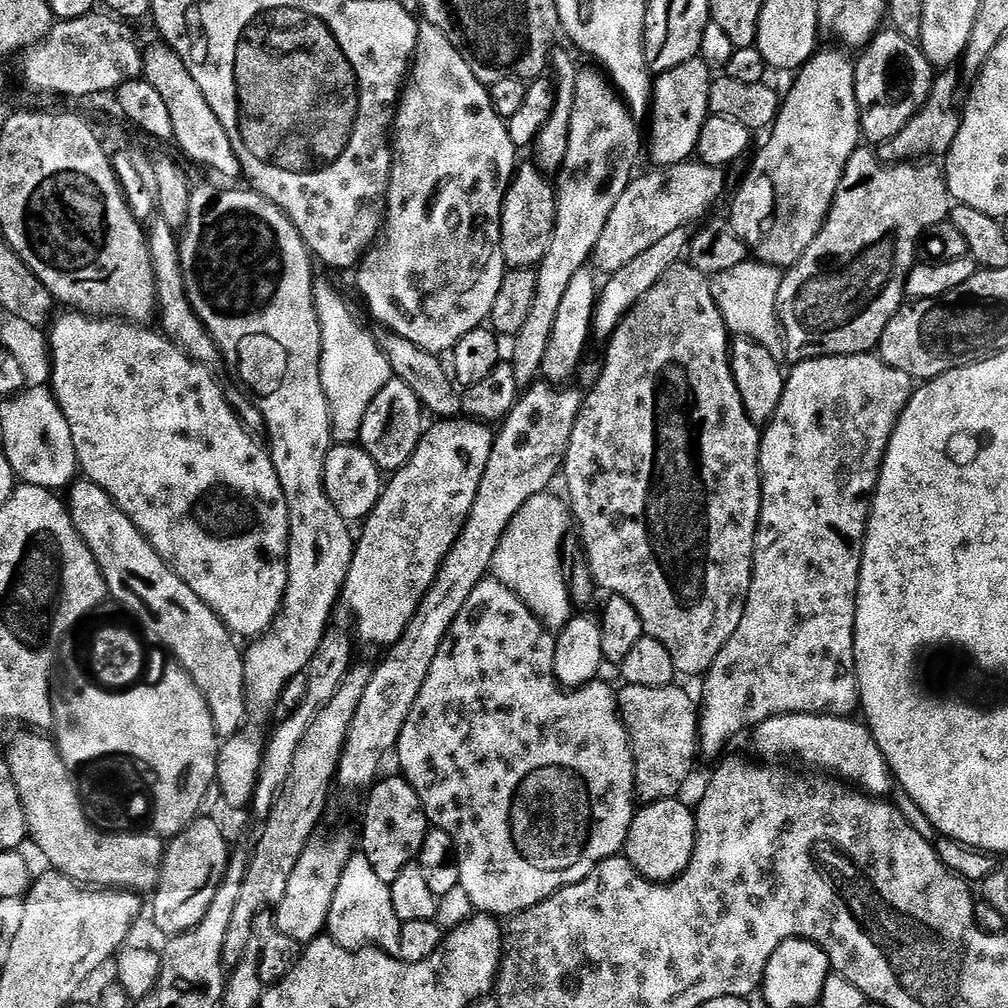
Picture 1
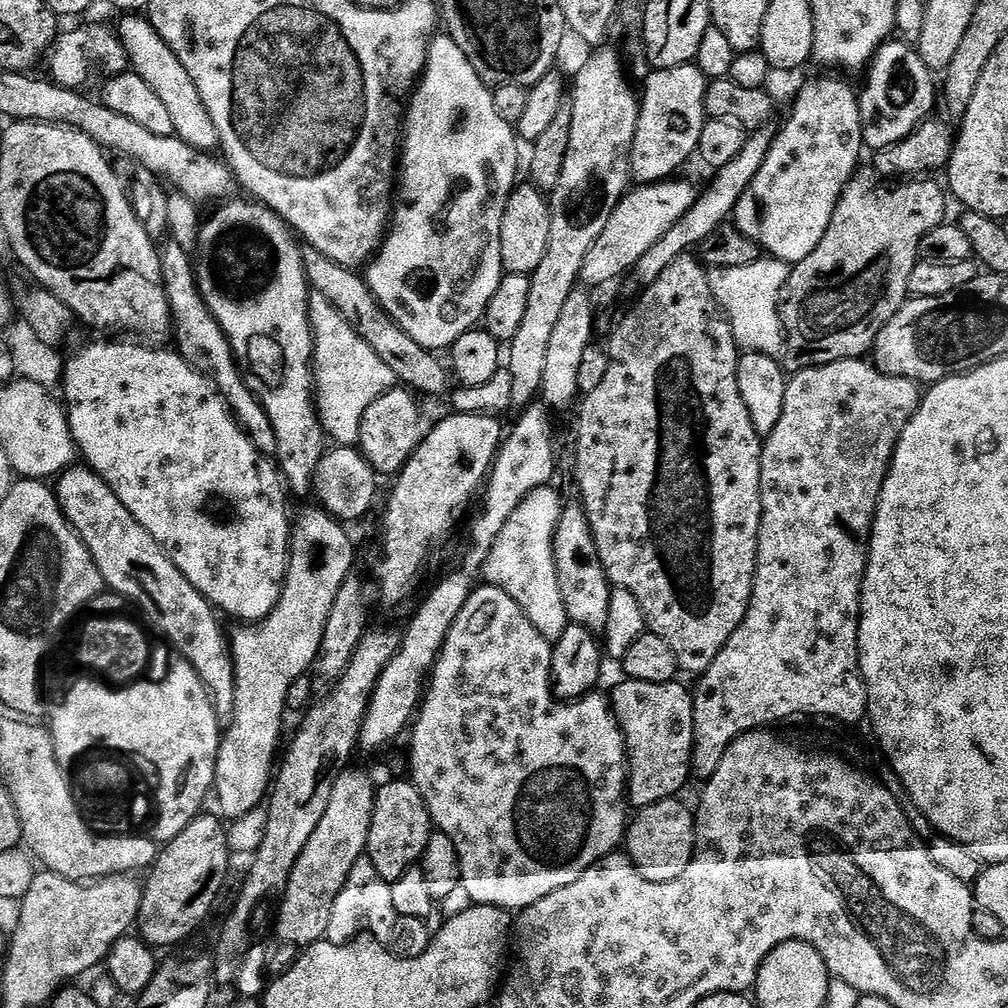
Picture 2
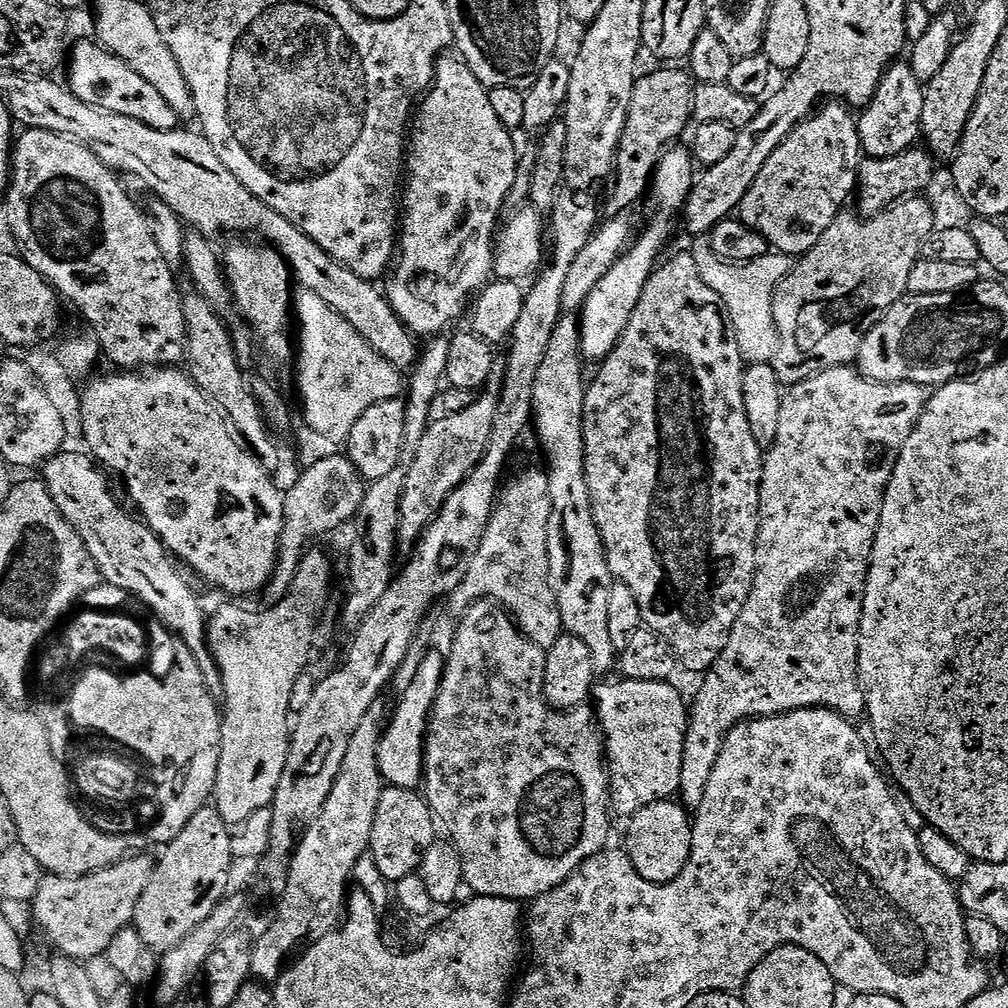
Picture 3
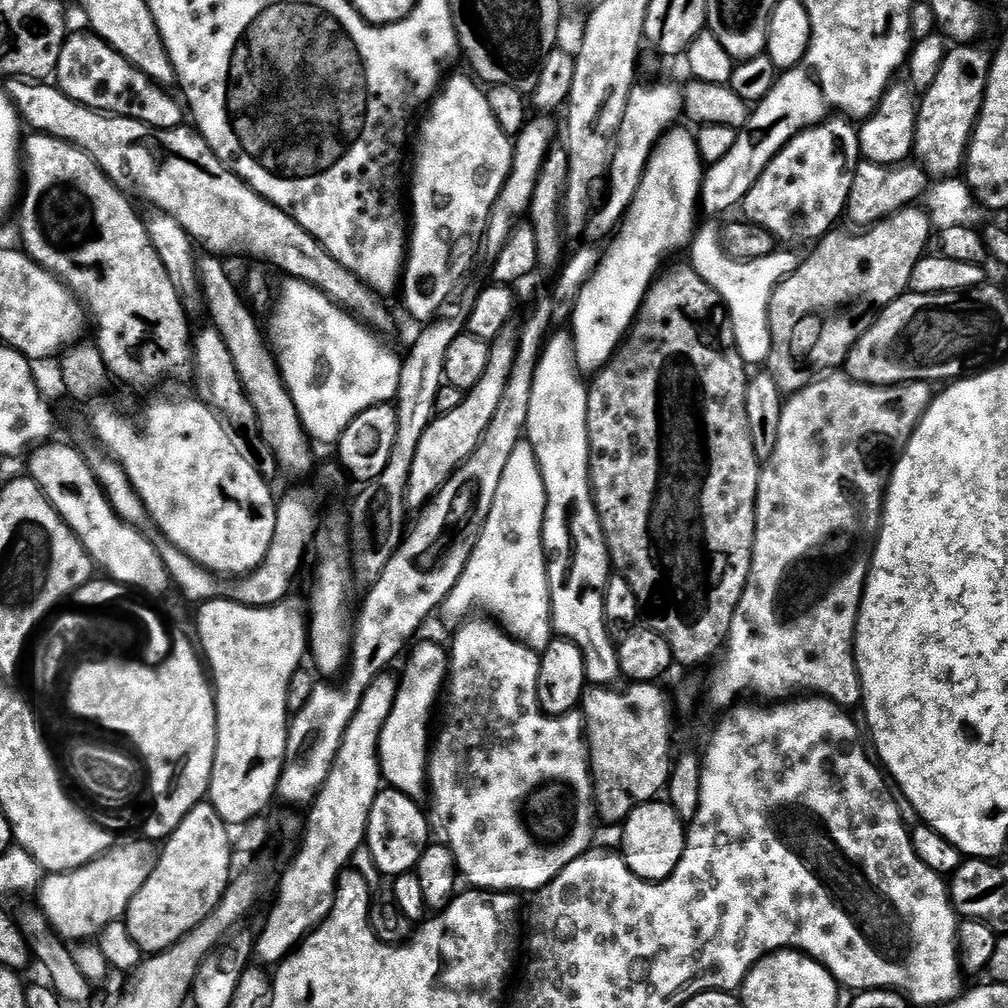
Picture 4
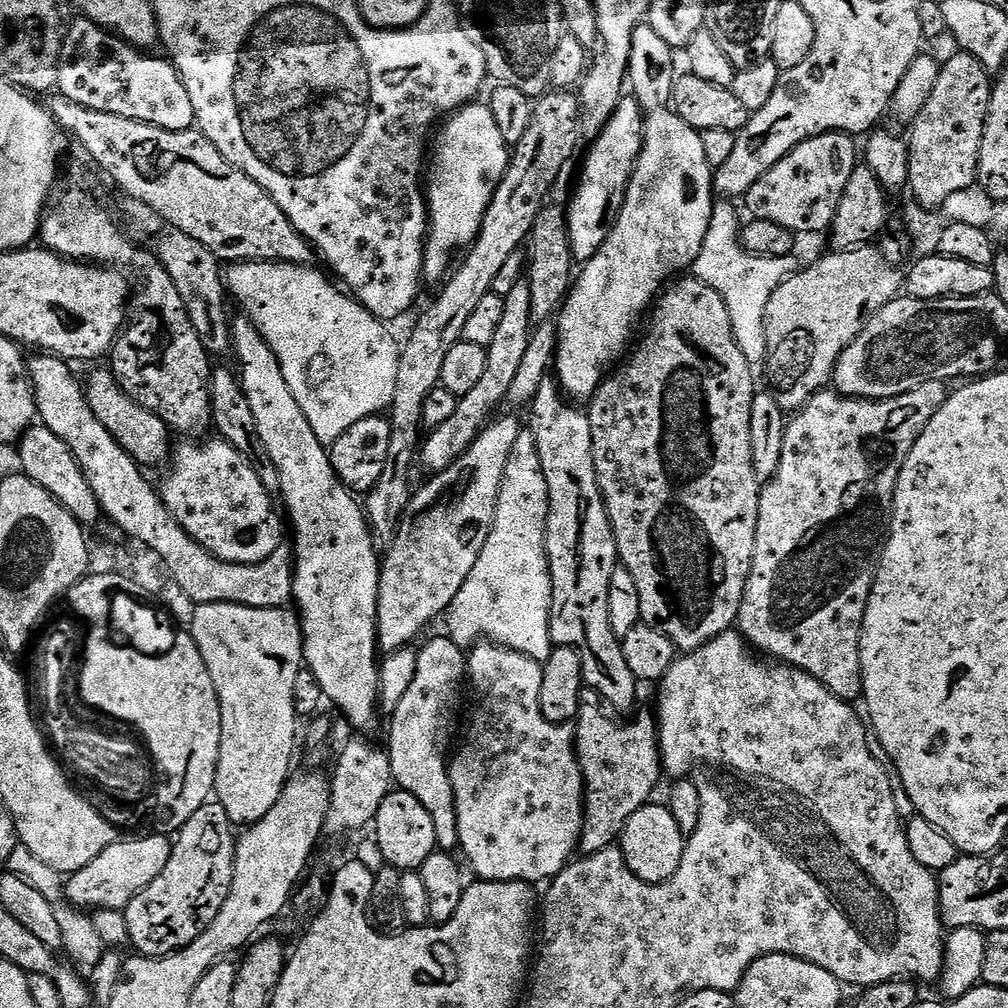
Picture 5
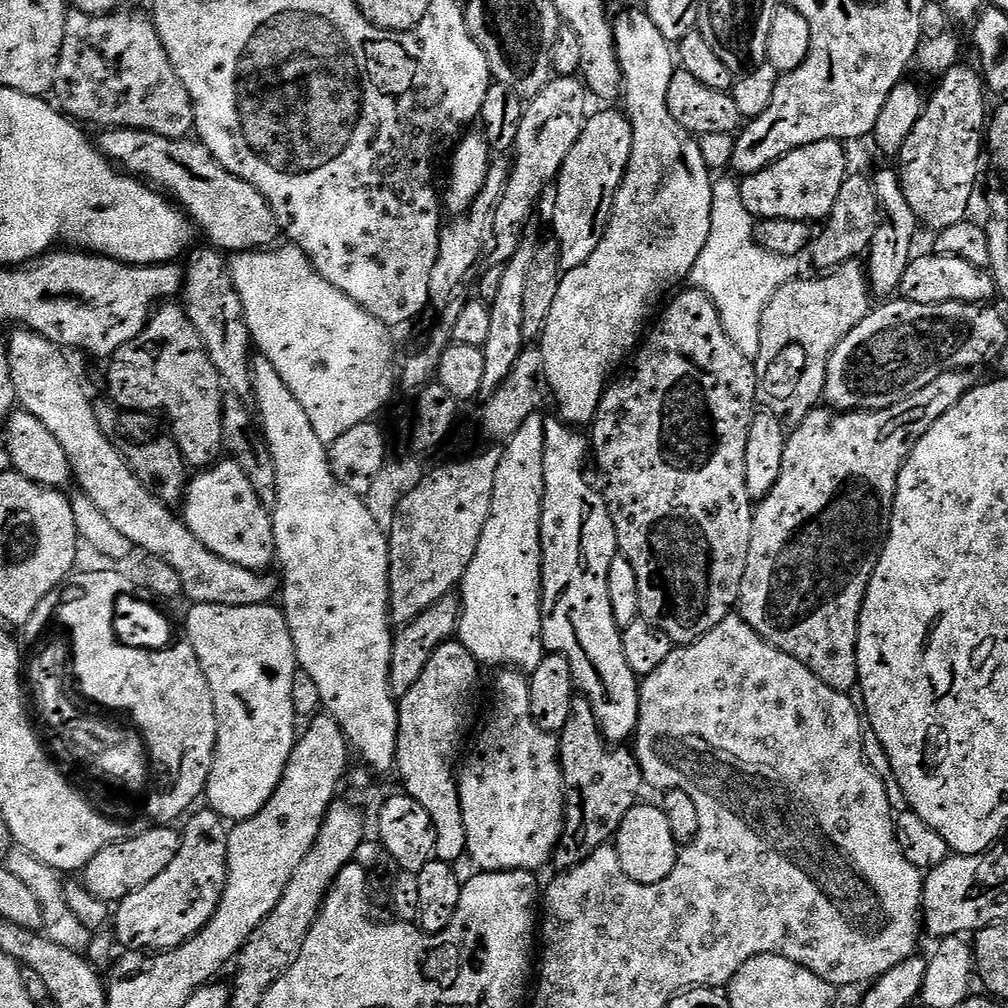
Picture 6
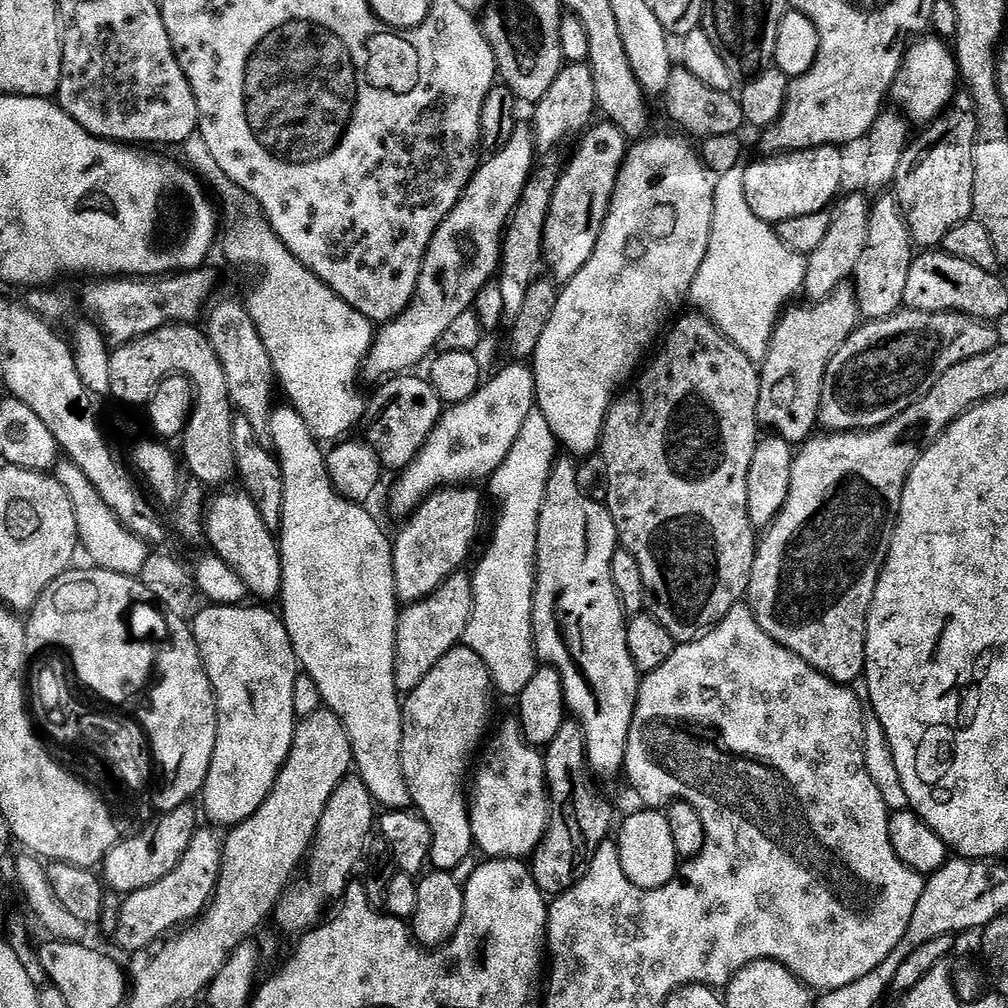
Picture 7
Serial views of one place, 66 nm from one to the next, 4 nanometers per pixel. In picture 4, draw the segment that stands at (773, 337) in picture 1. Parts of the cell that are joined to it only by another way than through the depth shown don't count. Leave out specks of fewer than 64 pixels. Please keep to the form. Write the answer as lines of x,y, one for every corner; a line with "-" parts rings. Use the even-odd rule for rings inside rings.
712,224
703,228
704,225
690,241
690,253
692,252
690,266
724,299
724,304
728,307
728,316
732,320
736,348
745,365
767,365
768,356
772,352
768,307
776,287
795,270
798,256
792,252
781,251
779,254
757,260
731,260
722,250
718,228

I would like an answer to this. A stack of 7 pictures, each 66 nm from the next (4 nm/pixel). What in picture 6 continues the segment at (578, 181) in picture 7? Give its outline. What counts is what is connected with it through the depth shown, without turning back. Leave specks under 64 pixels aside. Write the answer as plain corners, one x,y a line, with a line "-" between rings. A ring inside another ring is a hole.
604,110
587,119
581,136
569,152
556,179
556,209
552,212
555,243
560,245
560,267
564,272
582,266
598,250
612,220
617,190
624,181
633,150
631,119
623,112

